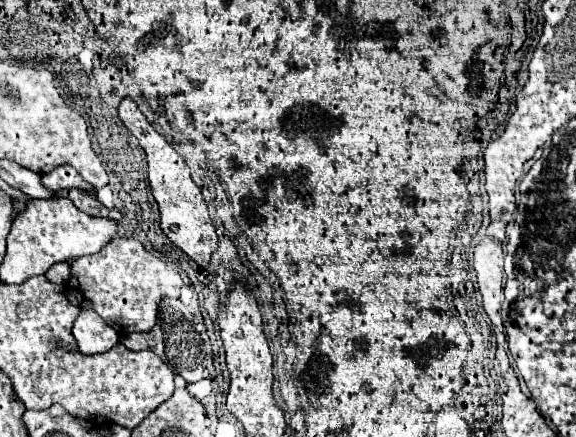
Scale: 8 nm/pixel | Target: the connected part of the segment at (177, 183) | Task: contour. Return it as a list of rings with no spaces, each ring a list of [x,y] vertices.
[[[124,98],[120,102],[118,116],[120,116],[122,124],[138,138],[140,146],[144,148],[144,152],[148,156],[148,178],[150,178],[152,190],[156,190],[154,198],[160,208],[160,228],[162,228],[164,236],[168,236],[168,240],[174,246],[178,246],[182,252],[186,252],[198,266],[206,268],[212,252],[218,246],[218,236],[210,222],[202,192],[196,186],[196,182],[190,178],[190,170],[188,170],[184,158],[172,148],[172,144],[168,144],[152,128],[152,124],[146,120],[146,116],[140,112],[138,104],[132,98]]]

